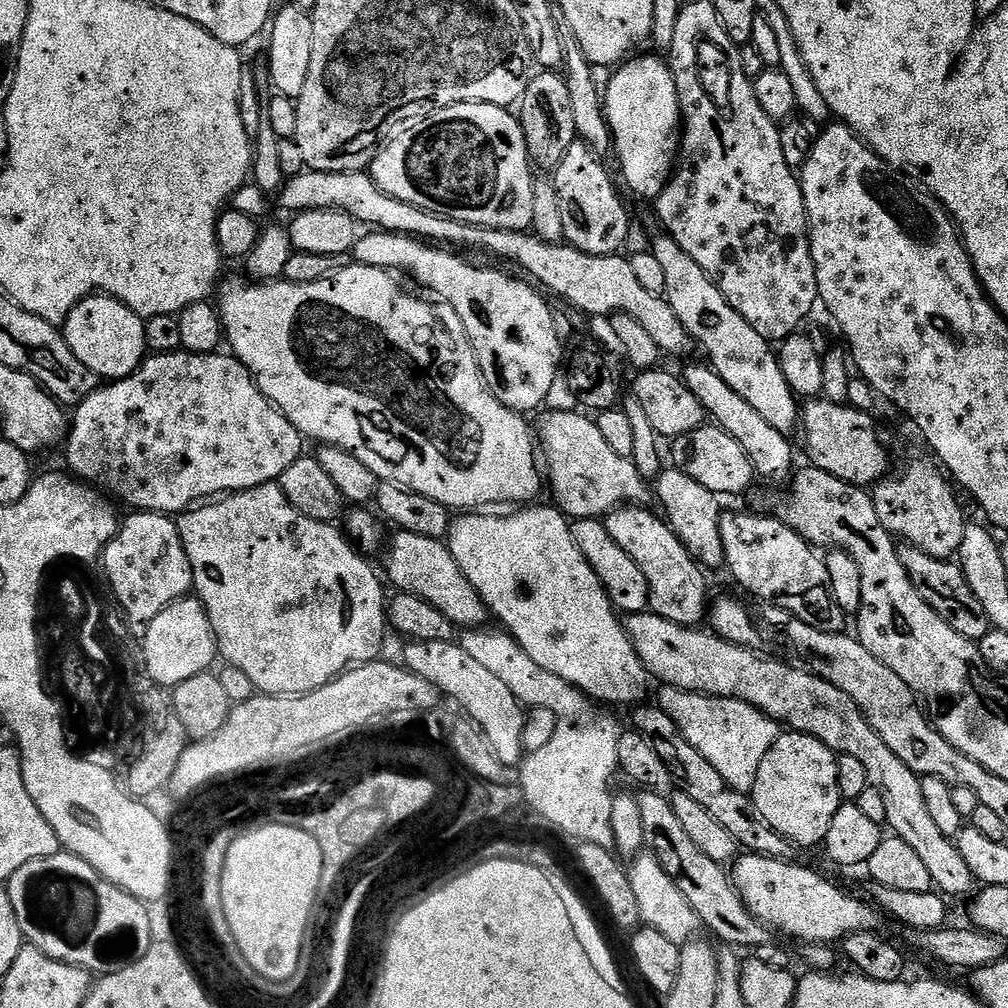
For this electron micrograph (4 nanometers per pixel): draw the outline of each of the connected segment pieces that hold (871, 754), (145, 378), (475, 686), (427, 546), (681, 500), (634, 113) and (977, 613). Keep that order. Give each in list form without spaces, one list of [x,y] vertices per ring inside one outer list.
[[[651,610],[631,613],[627,617],[626,627],[638,658],[642,658],[645,668],[655,679],[657,676],[661,680],[659,682],[661,685],[682,688],[687,692],[702,692],[711,696],[728,696],[732,700],[741,700],[759,708],[791,731],[805,732],[807,736],[818,738],[837,754],[854,754],[854,758],[859,758],[862,766],[866,766],[869,781],[879,788],[880,793],[886,798],[887,827],[892,827],[891,831],[895,835],[910,846],[914,846],[914,852],[922,858],[926,870],[930,870],[933,885],[948,898],[964,896],[968,891],[969,893],[973,891],[974,877],[970,866],[966,866],[966,858],[962,858],[953,837],[942,834],[942,830],[938,830],[934,818],[930,818],[930,810],[926,810],[926,798],[922,798],[921,777],[917,776],[914,770],[910,770],[910,766],[906,766],[906,762],[902,762],[902,758],[898,758],[898,754],[894,754],[894,750],[890,750],[886,742],[882,742],[882,738],[872,729],[860,707],[842,689],[822,679],[807,667],[795,668],[794,665],[787,664],[776,656],[767,656],[756,648],[747,648],[724,640],[711,630],[699,632],[701,630],[699,627],[675,624]]]
[[[183,350],[167,352],[161,356],[152,354],[140,365],[137,372],[121,380],[113,380],[107,386],[97,386],[81,404],[75,405],[66,437],[69,468],[67,471],[73,477],[103,490],[109,497],[119,501],[121,505],[123,505],[122,503],[129,504],[129,509],[161,514],[179,514],[188,511],[197,502],[204,502],[209,498],[219,497],[221,494],[244,492],[247,488],[257,488],[263,484],[279,481],[280,475],[300,459],[305,451],[305,437],[301,436],[299,430],[258,390],[258,386],[252,380],[252,376],[242,361],[237,360],[231,354],[220,355],[219,351],[210,354],[194,354]]]
[[[419,640],[406,644],[405,667],[426,678],[445,696],[452,696],[461,708],[488,737],[492,748],[504,764],[519,761],[525,755],[524,725],[526,712],[511,690],[489,669],[466,652],[458,642]]]
[[[397,531],[395,535],[393,540],[391,537],[387,541],[383,556],[385,555],[384,568],[388,571],[387,583],[392,583],[397,593],[417,596],[430,602],[451,624],[464,630],[489,623],[487,620],[490,620],[490,611],[484,604],[484,599],[480,597],[478,590],[474,590],[466,574],[462,574],[458,562],[454,562],[454,554],[450,554],[444,540],[402,531]]]
[[[665,467],[654,480],[654,496],[664,507],[663,515],[672,527],[672,533],[679,538],[682,546],[691,554],[693,560],[705,570],[725,567],[724,551],[722,550],[722,530],[720,518],[722,515],[721,497],[717,493],[706,490],[702,482],[694,482],[683,467]]]
[[[639,56],[611,73],[612,81],[608,88],[606,84],[602,99],[612,132],[614,156],[620,159],[620,172],[634,195],[652,202],[672,178],[678,160],[682,117],[671,67],[656,56]]]
[[[907,542],[901,543],[898,551],[902,566],[908,577],[912,579],[912,585],[918,590],[918,594],[951,628],[958,630],[958,634],[962,634],[967,640],[977,642],[990,631],[986,609],[983,608],[982,602],[978,602],[974,590],[970,590],[970,582],[966,582],[959,563],[951,559],[934,558]]]

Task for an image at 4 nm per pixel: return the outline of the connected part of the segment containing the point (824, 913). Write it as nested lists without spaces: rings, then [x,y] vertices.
[[[749,851],[735,861],[734,867],[730,875],[736,889],[740,891],[744,905],[761,925],[770,924],[800,940],[812,940],[808,942],[843,941],[849,934],[870,932],[881,927],[879,914],[866,901],[847,896],[822,873],[804,864],[791,864],[788,858],[763,856],[759,852]]]

